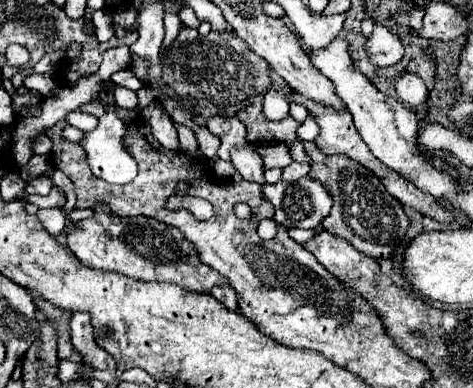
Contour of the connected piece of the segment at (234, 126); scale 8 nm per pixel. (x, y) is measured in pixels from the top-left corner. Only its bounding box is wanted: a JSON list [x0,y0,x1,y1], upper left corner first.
[206,116,246,160]

